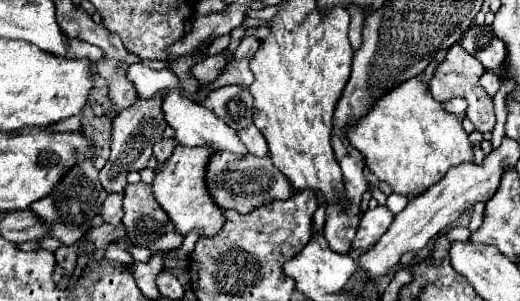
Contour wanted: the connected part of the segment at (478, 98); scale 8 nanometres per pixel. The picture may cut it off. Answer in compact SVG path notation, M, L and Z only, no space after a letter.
M454 44L448 50L446 58L436 66L434 78L430 80L428 88L430 88L430 94L434 94L434 100L438 100L438 102L446 102L446 100L456 98L456 96L464 98L468 102L468 118L472 120L474 130L478 130L478 132L484 134L484 132L492 132L496 118L494 118L492 96L488 96L488 92L478 82L480 76L482 76L482 72L484 72L482 64L474 56L470 56L460 44Z

